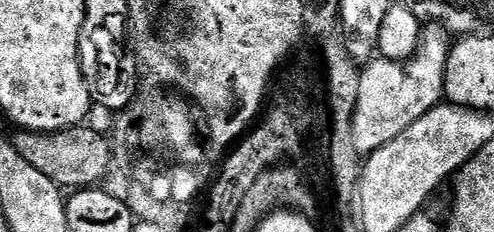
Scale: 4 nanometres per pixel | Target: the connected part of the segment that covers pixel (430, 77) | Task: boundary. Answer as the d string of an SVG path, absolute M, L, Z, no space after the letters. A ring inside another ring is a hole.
M440 29L423 36L419 50L410 59L403 63L395 63L392 59L373 58L360 72L360 84L358 85L358 105L354 113L354 145L358 145L361 156L367 157L374 154L382 145L394 141L398 133L410 129L414 121L418 121L430 109L441 106L444 99L444 74L448 65L449 40L445 32Z

